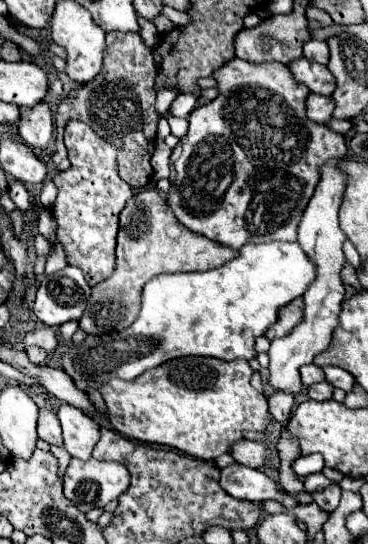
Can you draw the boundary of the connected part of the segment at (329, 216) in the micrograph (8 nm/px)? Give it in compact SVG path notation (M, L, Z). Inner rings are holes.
M330 160L322 166L322 178L316 186L312 200L308 202L308 208L306 208L300 228L298 228L298 244L302 246L306 256L310 256L314 260L314 264L318 264L318 276L314 278L314 282L308 286L308 290L302 296L304 298L304 318L290 334L286 334L282 338L274 338L270 342L270 350L268 350L268 356L270 356L268 384L276 392L286 392L292 396L300 394L300 390L302 390L298 368L304 364L310 364L316 354L320 354L322 350L328 348L328 344L332 340L332 332L338 324L340 304L344 298L344 284L340 280L340 270L346 262L344 252L342 252L342 244L344 244L346 236L338 226L338 206L342 202L342 190L344 190L346 180L336 164L338 164L338 160Z

